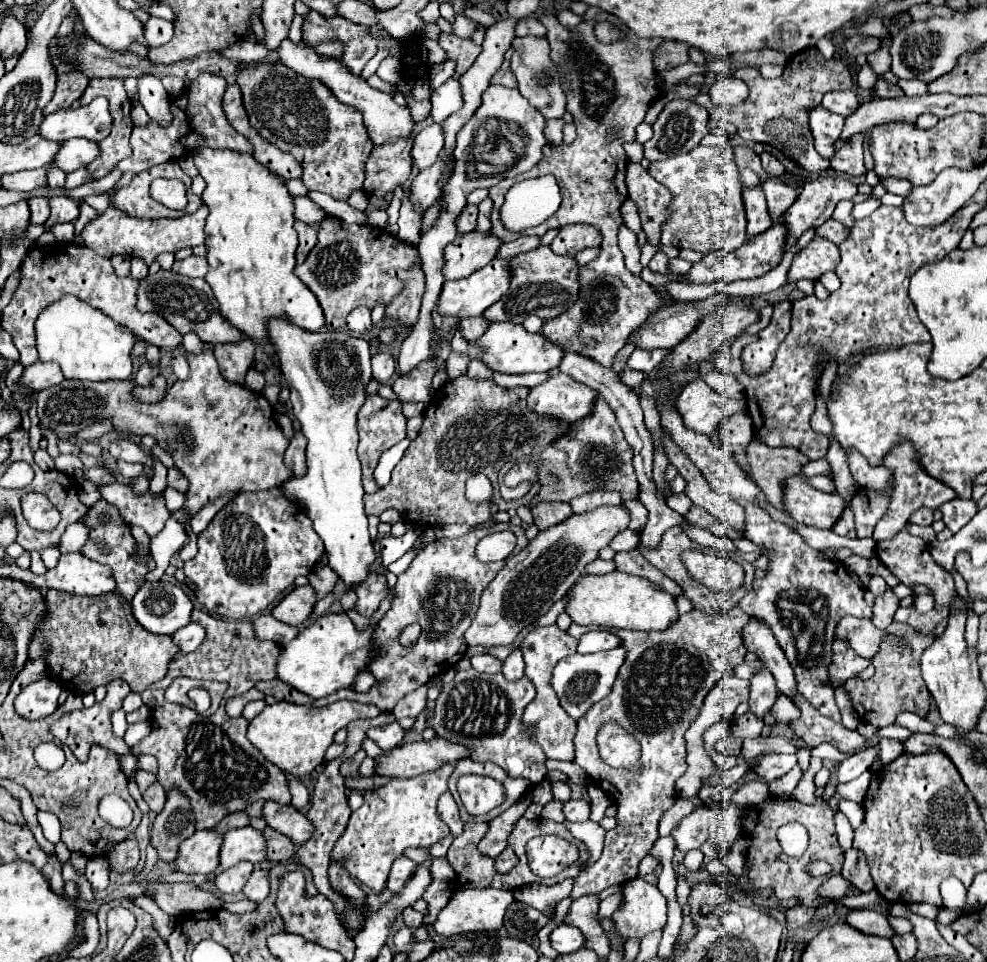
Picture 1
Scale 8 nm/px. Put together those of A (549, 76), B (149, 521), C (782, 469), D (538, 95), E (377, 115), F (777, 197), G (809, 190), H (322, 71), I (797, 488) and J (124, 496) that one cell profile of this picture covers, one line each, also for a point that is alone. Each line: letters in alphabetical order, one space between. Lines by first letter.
A D
B J
C
E H
F
G
I

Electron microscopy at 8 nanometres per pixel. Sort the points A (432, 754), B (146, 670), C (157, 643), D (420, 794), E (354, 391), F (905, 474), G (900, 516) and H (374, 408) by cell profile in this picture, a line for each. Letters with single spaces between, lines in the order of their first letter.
A
B C
D
E
F G
H

